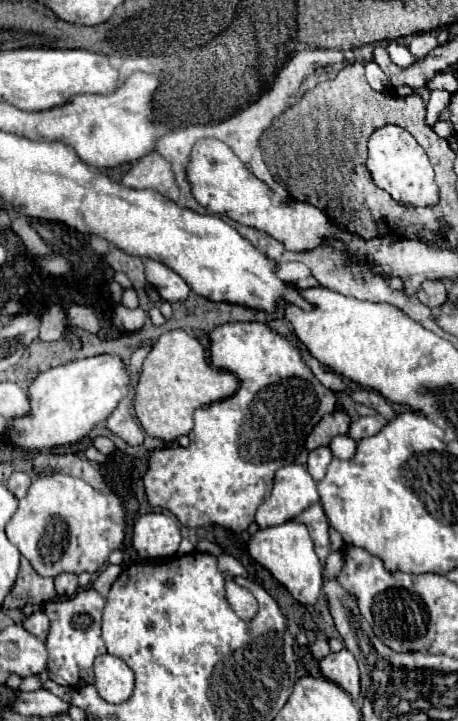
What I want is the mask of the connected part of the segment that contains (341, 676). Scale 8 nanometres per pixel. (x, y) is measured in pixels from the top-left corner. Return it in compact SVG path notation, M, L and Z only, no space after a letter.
M349 650L331 652L321 662L321 674L329 680L341 686L353 700L359 698L359 666L355 656Z

